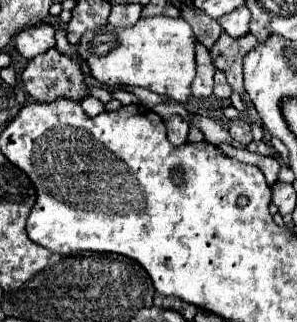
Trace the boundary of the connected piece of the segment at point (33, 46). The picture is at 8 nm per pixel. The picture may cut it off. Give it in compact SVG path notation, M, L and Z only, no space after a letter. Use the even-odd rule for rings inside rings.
M40 23L38 27L30 27L28 31L16 35L16 49L28 59L46 53L48 49L54 47L54 43L56 43L56 29L48 23Z

